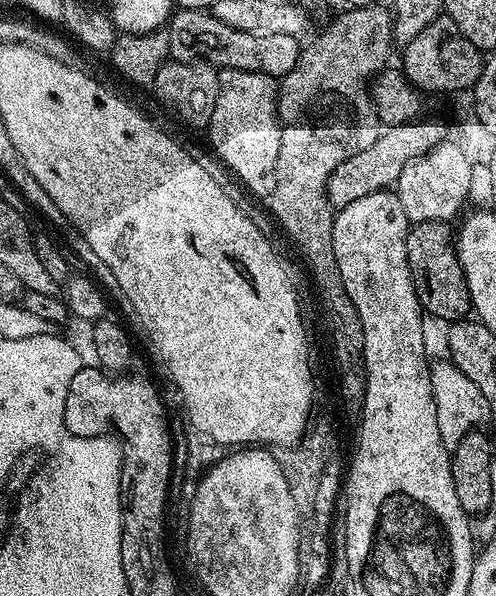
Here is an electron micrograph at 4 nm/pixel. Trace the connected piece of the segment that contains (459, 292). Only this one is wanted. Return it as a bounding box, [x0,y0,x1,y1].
[406,222,473,323]

